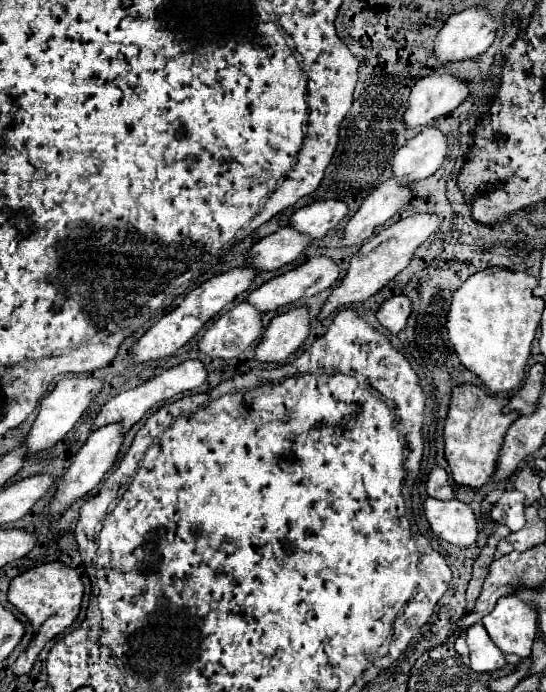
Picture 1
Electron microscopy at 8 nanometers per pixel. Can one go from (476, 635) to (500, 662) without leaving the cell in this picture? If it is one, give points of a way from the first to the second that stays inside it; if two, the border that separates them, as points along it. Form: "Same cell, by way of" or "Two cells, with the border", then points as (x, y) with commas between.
Same cell, by way of (500, 661)

